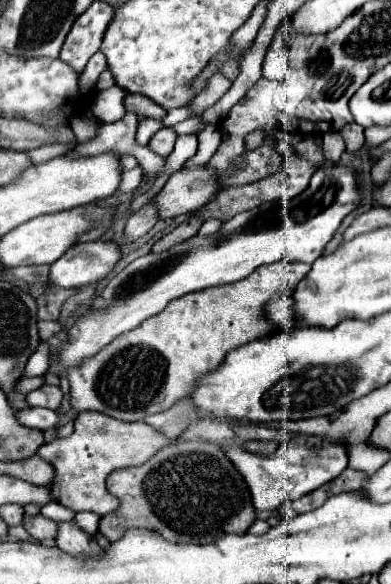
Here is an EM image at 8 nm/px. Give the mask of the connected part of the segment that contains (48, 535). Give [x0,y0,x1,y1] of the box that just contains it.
[24,515,56,541]

